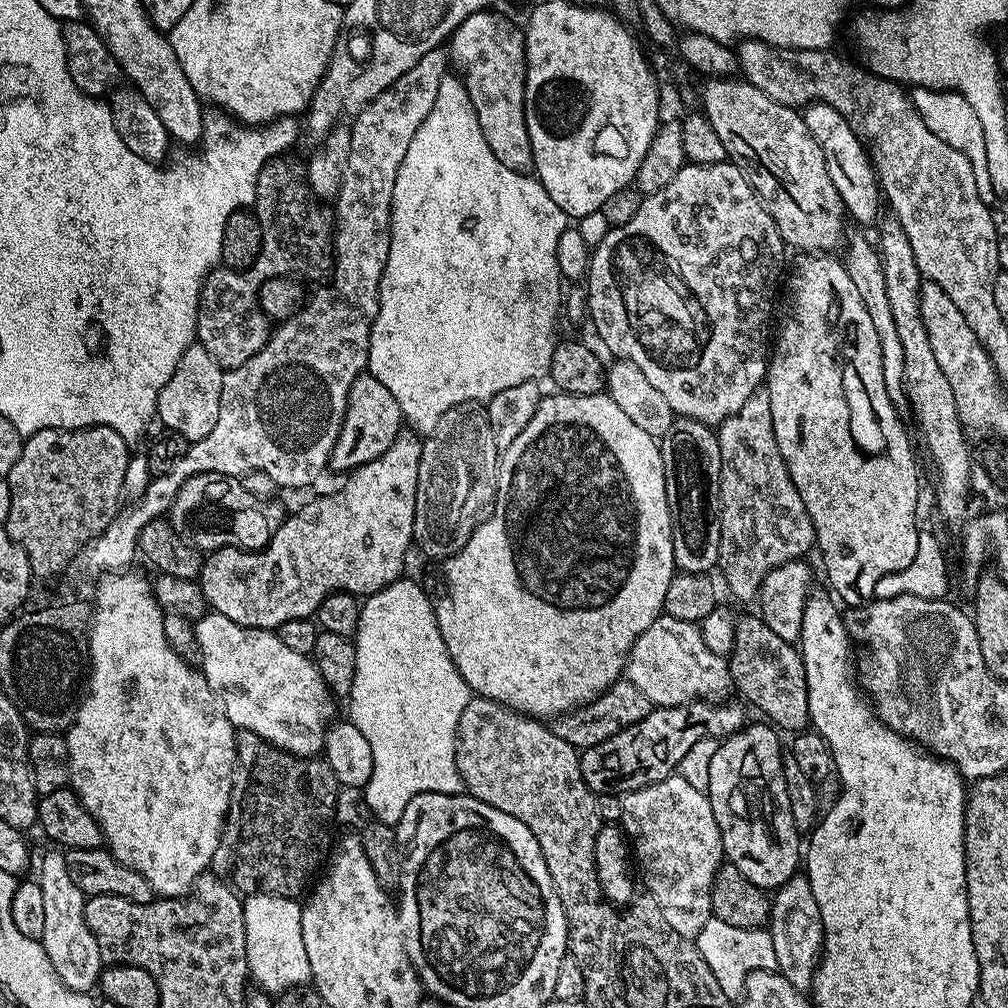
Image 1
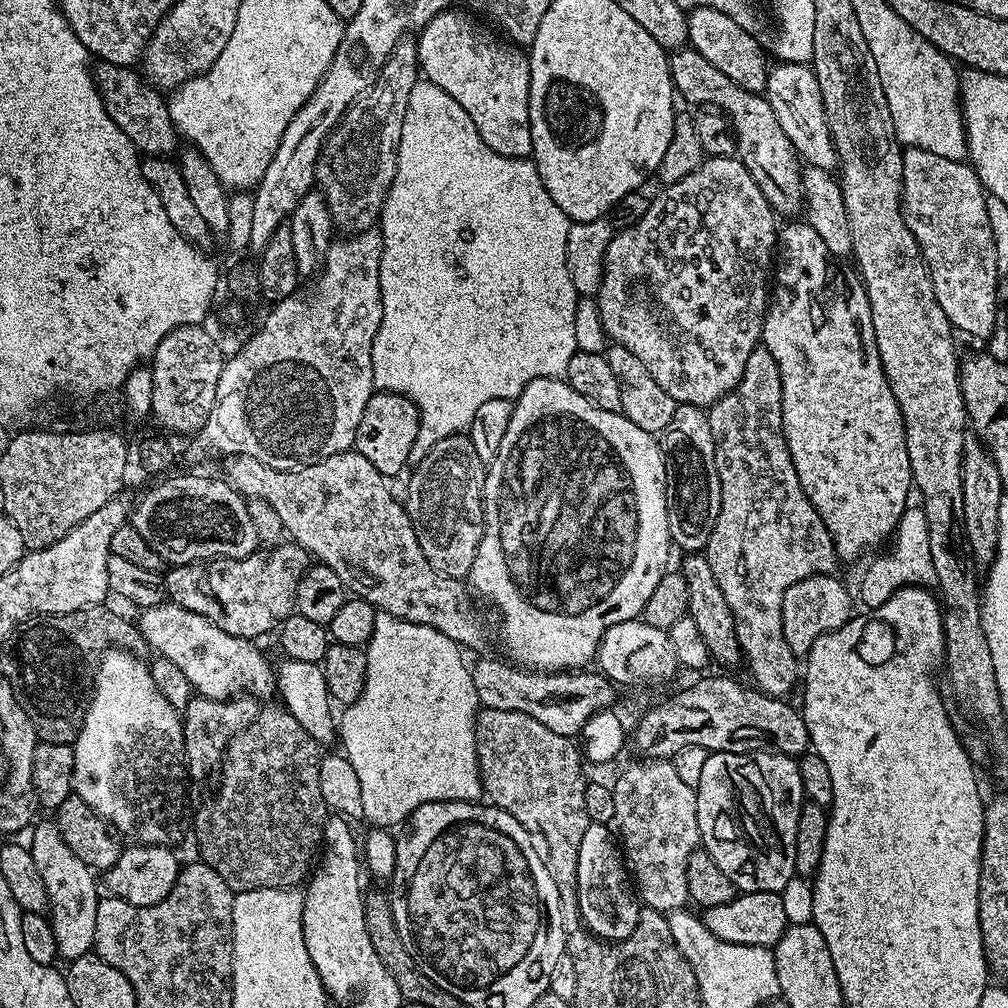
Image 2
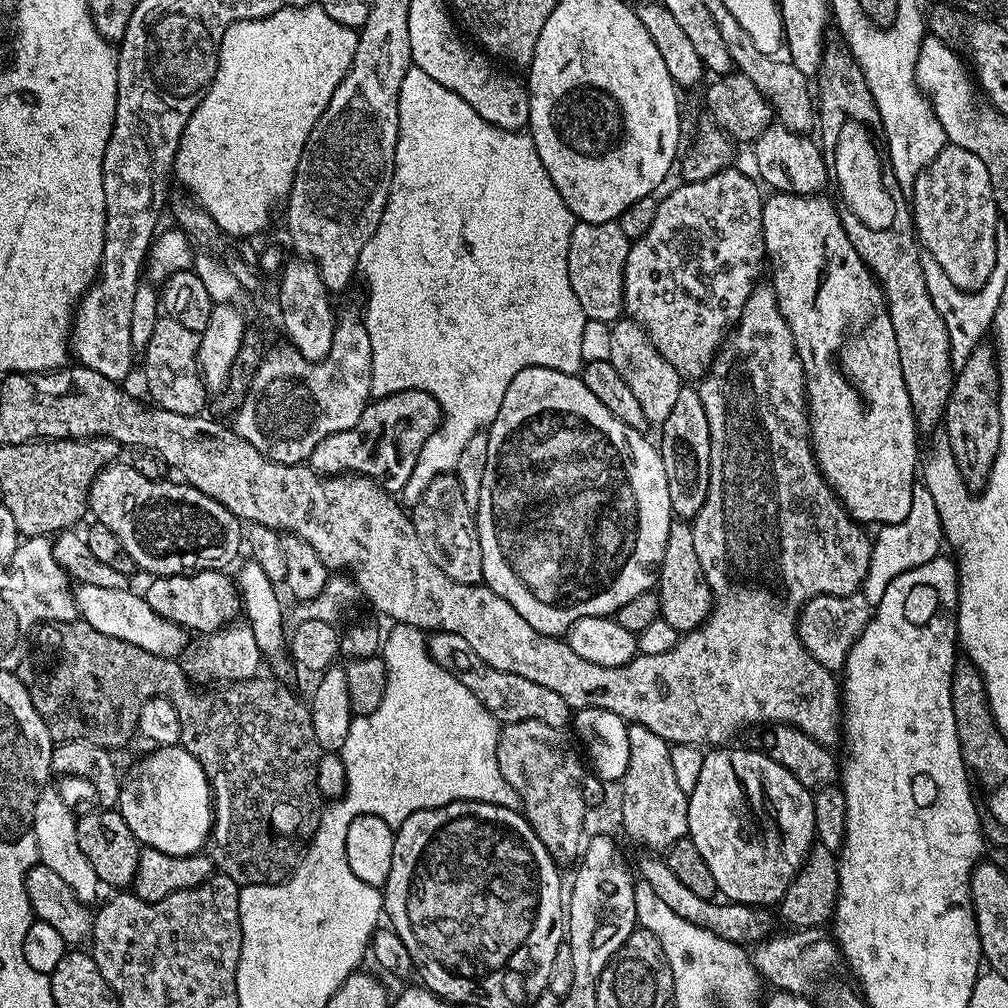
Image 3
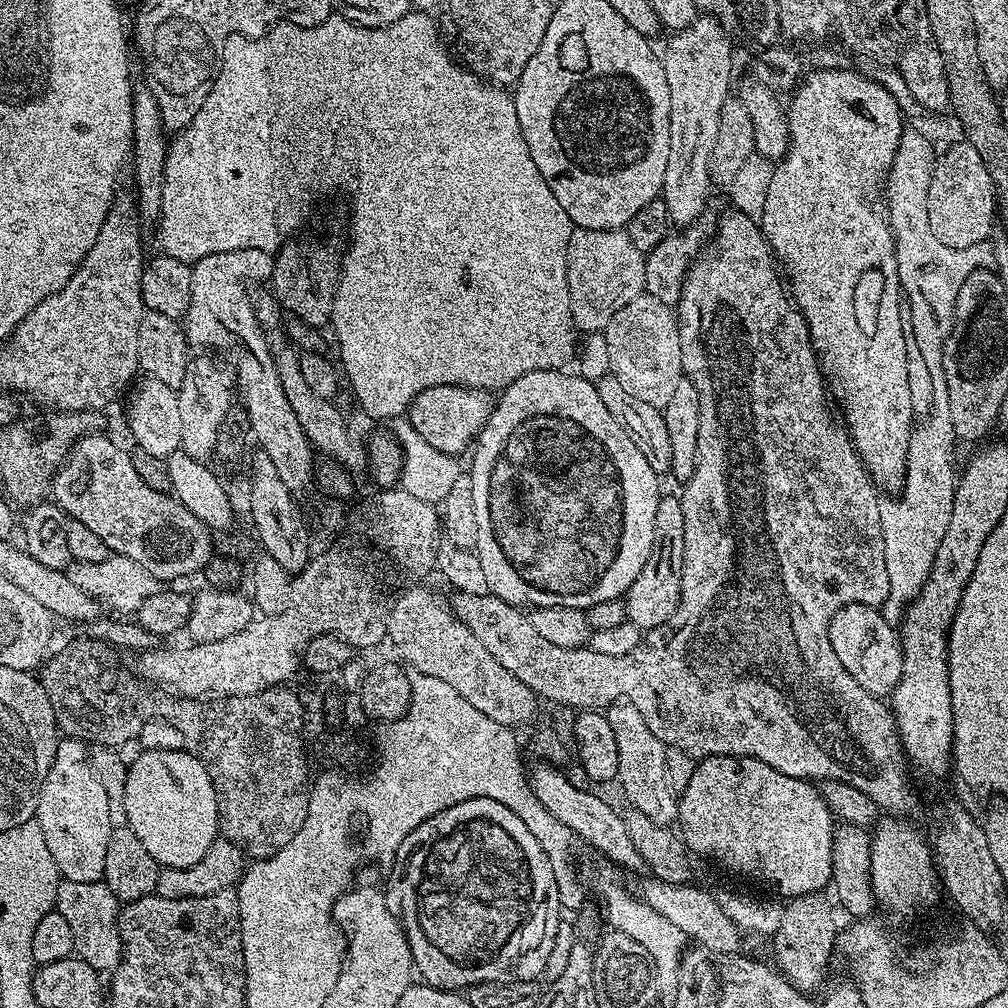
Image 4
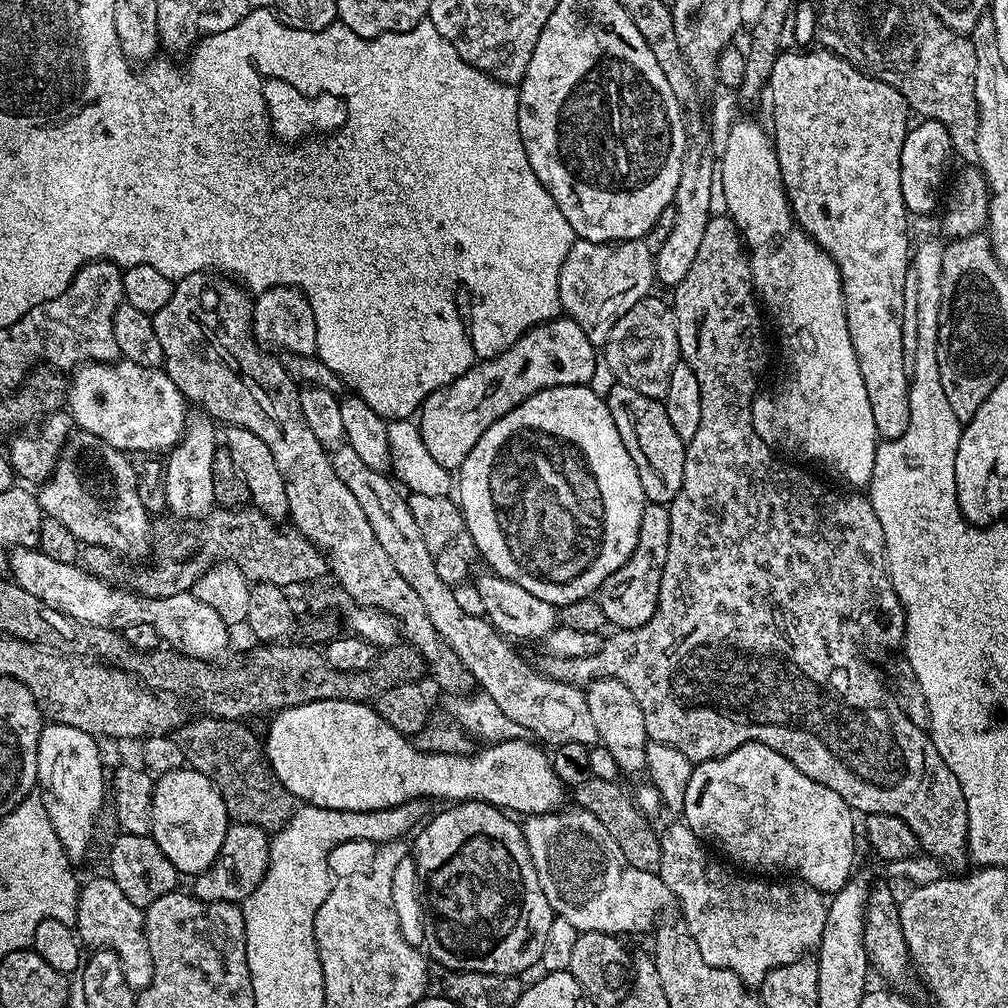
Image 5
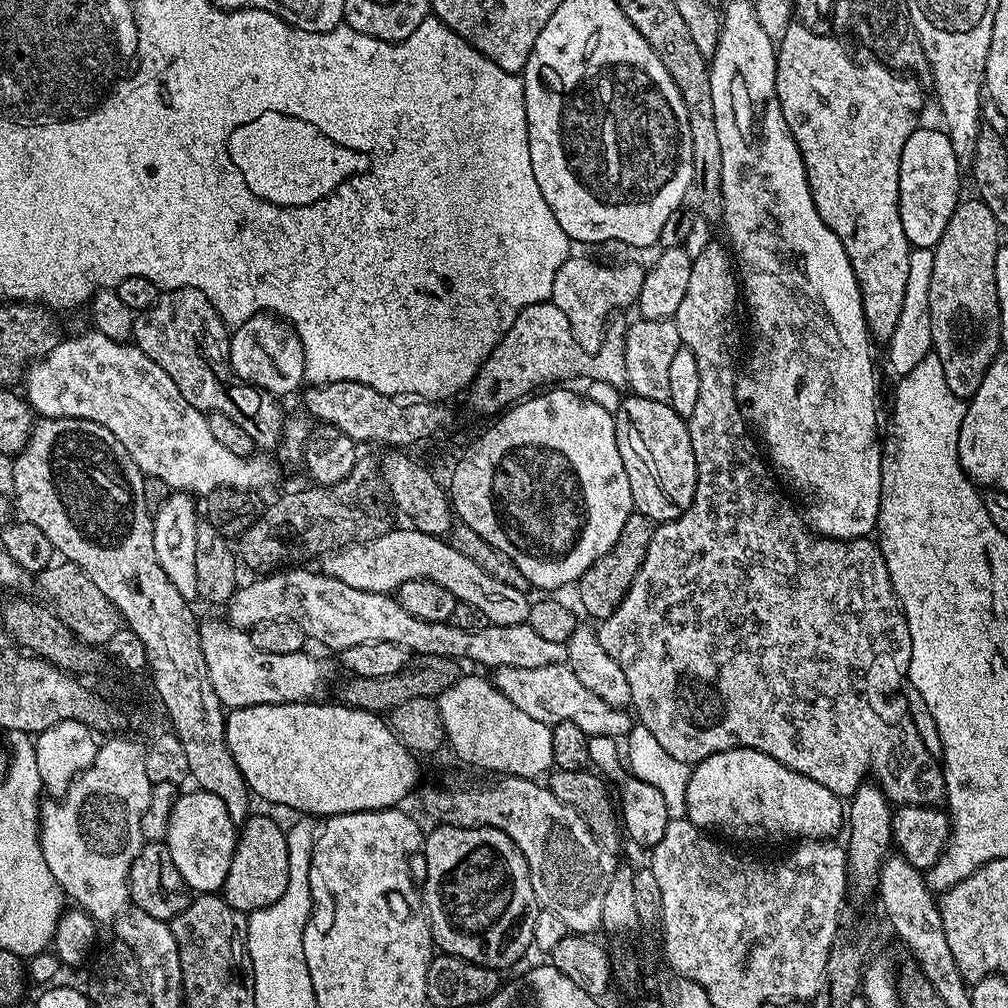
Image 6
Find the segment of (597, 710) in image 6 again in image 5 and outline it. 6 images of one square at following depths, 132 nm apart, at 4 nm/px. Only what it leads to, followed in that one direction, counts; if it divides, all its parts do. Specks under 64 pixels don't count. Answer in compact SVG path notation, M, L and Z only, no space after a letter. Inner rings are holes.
M337 447L331 453L331 458L334 474L342 478L343 485L354 494L358 506L362 506L370 526L374 526L374 535L378 537L382 550L386 550L390 562L398 566L398 574L402 574L402 578L414 586L414 594L422 598L422 606L426 606L430 622L434 622L434 628L470 670L479 691L494 698L494 706L498 706L498 710L502 710L510 722L518 722L525 733L545 745L555 746L566 742L595 745L598 740L596 727L594 718L590 718L590 706L586 706L584 692L577 685L558 682L544 675L539 667L532 665L531 668L487 618L466 614L466 610L454 602L453 585L438 578L436 557L426 548L422 530L418 530L418 522L410 510L405 493L400 493L383 471L370 468L350 447Z

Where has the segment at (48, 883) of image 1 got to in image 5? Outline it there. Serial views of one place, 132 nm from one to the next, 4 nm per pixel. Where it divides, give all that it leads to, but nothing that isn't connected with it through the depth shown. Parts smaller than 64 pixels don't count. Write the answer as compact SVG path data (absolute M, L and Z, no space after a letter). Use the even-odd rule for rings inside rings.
M55 722L45 723L38 742L38 795L44 801L58 842L62 842L73 862L79 862L87 854L104 800L106 804L106 772L104 776L104 760L96 744L99 744L97 737L86 734L86 730Z

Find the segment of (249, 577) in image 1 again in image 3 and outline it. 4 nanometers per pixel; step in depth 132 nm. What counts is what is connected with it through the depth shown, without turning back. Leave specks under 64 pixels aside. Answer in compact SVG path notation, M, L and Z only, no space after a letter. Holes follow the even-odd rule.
M224 570L194 572L186 576L158 576L149 579L148 589L143 589L144 600L154 610L170 622L182 626L189 633L207 634L225 628L241 615L240 593L233 577Z

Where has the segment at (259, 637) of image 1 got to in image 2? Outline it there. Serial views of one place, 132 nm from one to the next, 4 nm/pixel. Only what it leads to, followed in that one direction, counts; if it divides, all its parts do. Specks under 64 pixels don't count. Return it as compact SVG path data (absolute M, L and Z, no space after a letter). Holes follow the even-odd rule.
M161 602L155 604L153 608L145 608L139 613L140 620L138 619L138 627L142 635L144 635L145 645L150 649L153 648L153 653L165 656L170 658L170 662L174 662L174 666L178 666L178 670L182 670L182 674L186 674L186 678L190 683L192 683L193 689L199 695L208 697L214 700L226 700L232 697L235 697L240 693L248 693L256 698L263 698L262 696L268 696L277 691L277 669L274 667L274 664L267 660L264 657L264 652L259 648L259 643L247 640L241 636L235 636L234 634L226 634L226 630L218 630L218 626L214 626L214 622L210 622L210 618L202 618L202 614L194 614L194 610L186 610L182 606L173 604L171 602Z

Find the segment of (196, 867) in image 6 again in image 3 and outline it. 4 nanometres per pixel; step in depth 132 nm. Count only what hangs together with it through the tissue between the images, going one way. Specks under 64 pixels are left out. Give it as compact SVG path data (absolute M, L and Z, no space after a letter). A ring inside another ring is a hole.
M156 746L148 752L132 769L122 776L118 811L126 826L130 826L130 834L145 848L162 850L162 854L171 856L195 856L200 848L209 843L214 823L214 801L212 788L208 784L206 774L194 758L182 746Z

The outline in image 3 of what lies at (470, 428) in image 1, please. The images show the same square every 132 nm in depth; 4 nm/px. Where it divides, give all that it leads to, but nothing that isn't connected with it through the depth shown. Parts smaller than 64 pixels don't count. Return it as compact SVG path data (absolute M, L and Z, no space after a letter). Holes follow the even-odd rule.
M455 474L440 475L419 493L416 505L410 508L412 525L434 566L454 582L478 584L484 579L482 546L476 533L473 505L466 502Z

